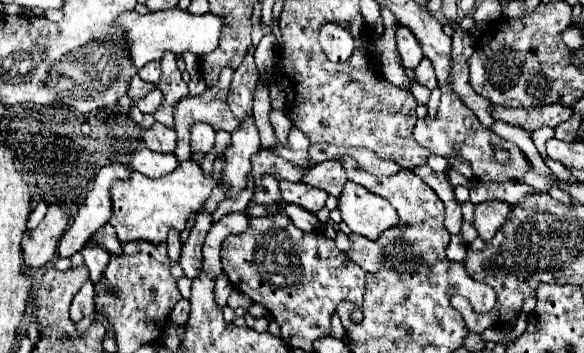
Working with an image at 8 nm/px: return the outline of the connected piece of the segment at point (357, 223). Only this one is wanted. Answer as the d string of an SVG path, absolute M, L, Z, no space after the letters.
M354 181L346 183L338 209L352 233L370 241L376 241L386 229L398 225L398 213L392 205L376 193L368 193L368 189L356 185Z

